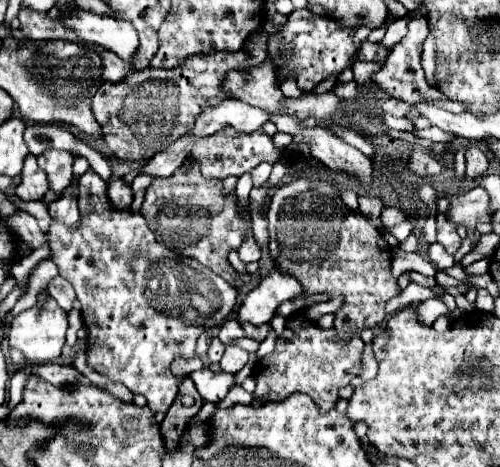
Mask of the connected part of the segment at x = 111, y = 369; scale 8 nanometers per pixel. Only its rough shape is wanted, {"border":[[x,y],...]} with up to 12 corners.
{"border":[[79,178],[53,222],[87,364],[167,412],[237,288]]}

